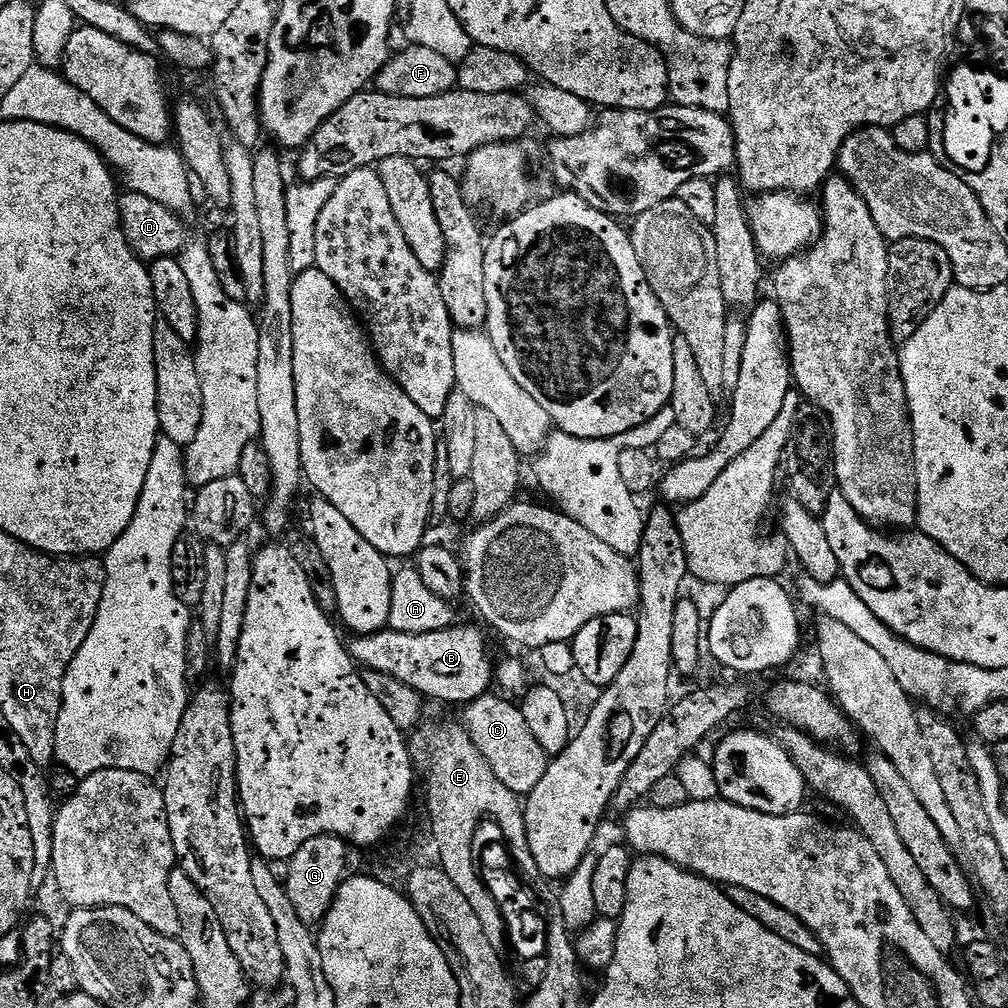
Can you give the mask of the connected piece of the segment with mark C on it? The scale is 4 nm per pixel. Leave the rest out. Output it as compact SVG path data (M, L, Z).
M492 695L479 696L478 699L463 705L462 723L474 746L478 746L482 758L486 758L490 770L494 770L498 782L502 782L502 786L524 798L534 790L534 786L538 786L538 782L542 782L542 774L546 774L550 757L531 733L526 718L523 717L521 705L516 702L511 704L508 701L511 699L503 695Z

